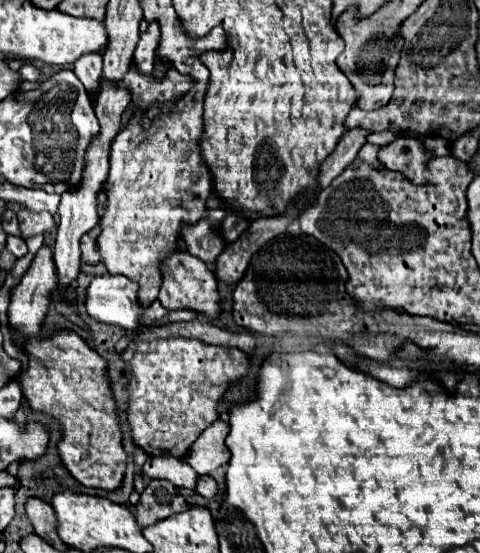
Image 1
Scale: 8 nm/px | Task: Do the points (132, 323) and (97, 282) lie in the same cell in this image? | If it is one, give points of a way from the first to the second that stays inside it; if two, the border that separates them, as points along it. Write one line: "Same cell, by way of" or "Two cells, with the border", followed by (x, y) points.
Same cell, by way of (111, 293)

